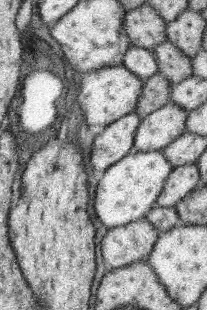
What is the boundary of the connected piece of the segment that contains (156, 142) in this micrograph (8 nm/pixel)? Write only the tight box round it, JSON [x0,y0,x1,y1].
[132,101,189,152]

